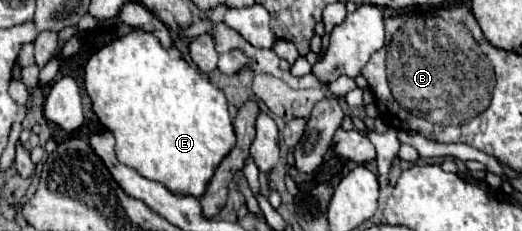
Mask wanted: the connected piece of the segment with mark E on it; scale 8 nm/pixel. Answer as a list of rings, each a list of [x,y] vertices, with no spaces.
[[[133,28],[129,34],[115,38],[87,60],[85,90],[99,122],[117,140],[117,160],[139,170],[145,178],[165,184],[175,194],[201,196],[215,172],[215,166],[219,166],[235,146],[235,132],[225,94],[213,86],[203,72],[187,64],[175,47],[163,48],[159,40],[143,28]]]

